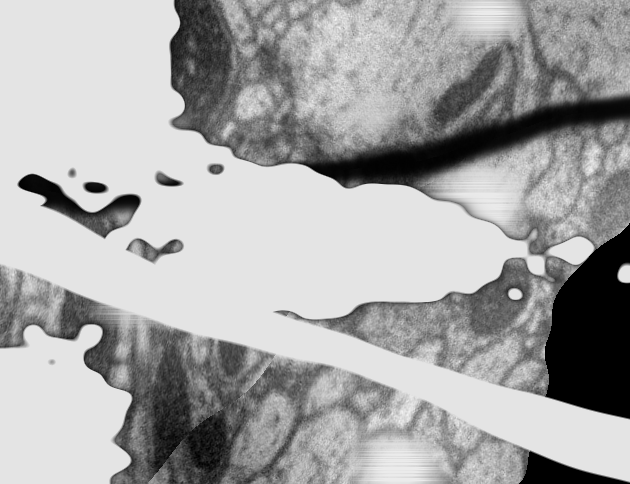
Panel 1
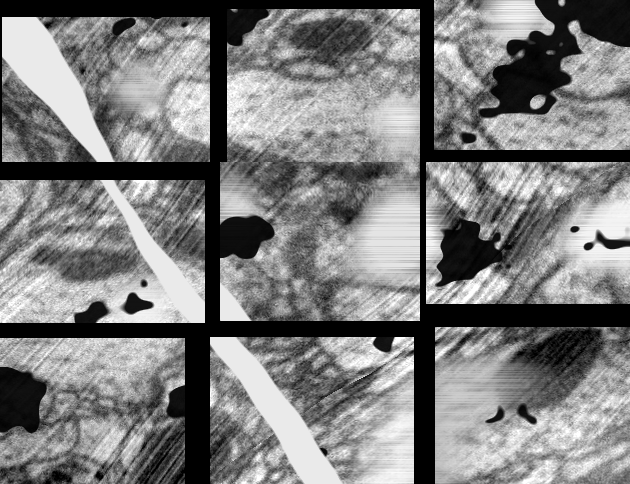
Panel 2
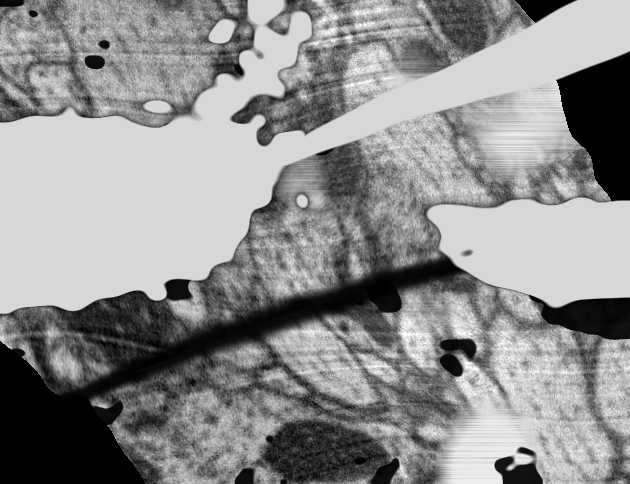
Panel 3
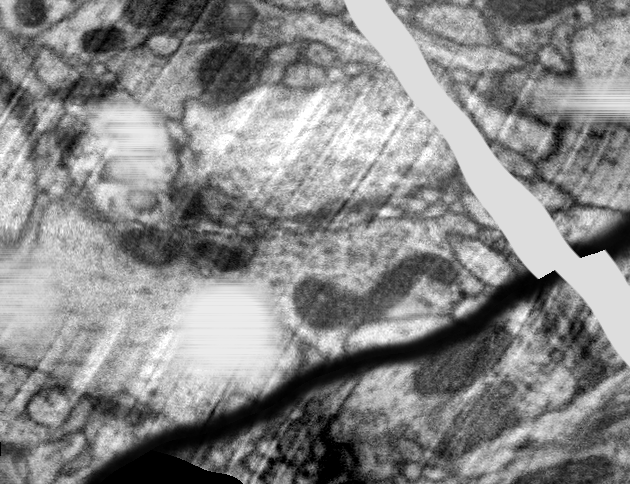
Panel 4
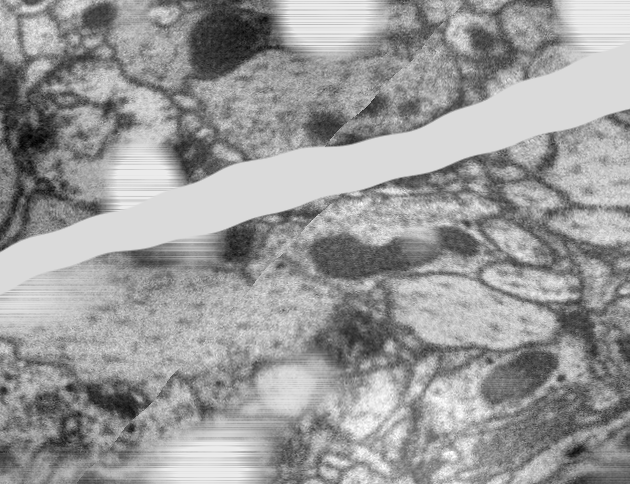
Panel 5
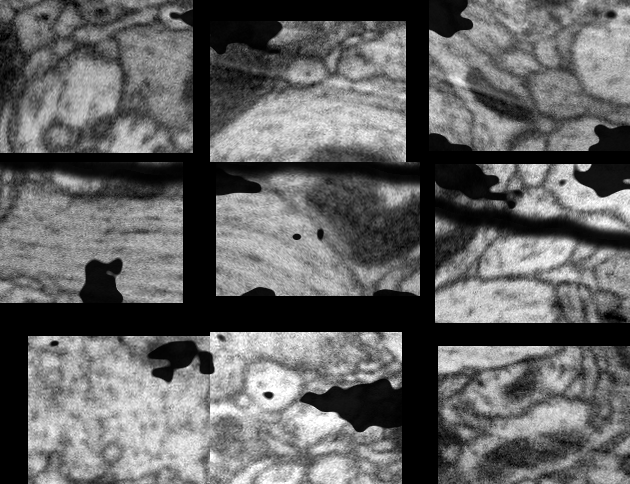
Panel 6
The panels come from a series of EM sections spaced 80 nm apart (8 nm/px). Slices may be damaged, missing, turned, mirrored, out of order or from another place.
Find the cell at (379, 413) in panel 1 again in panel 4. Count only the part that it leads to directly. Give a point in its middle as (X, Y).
(512, 130)

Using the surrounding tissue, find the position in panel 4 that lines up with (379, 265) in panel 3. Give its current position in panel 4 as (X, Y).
(324, 209)

